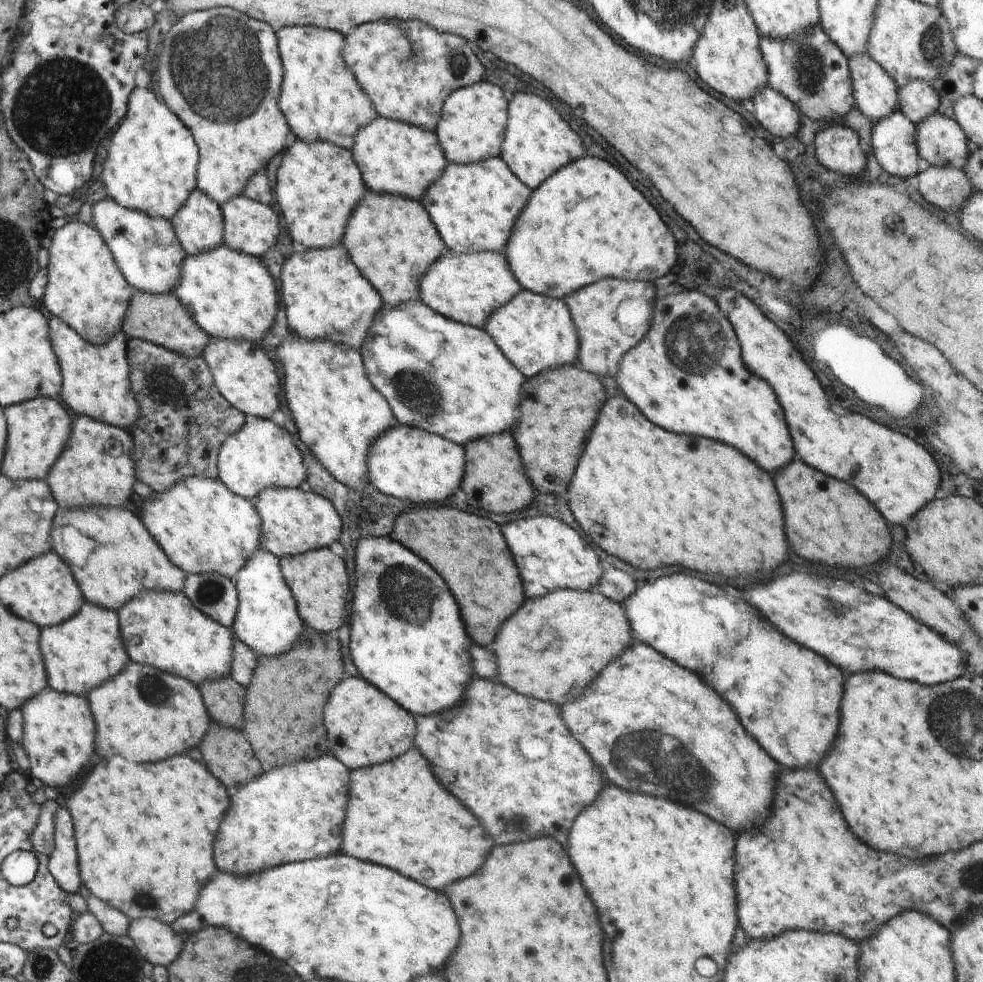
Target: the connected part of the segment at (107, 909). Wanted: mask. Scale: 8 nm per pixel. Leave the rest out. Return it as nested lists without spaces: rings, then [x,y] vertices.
[[[90,895],[86,900],[86,911],[92,913],[103,928],[104,933],[117,937],[126,937],[129,929],[129,918],[117,908]]]

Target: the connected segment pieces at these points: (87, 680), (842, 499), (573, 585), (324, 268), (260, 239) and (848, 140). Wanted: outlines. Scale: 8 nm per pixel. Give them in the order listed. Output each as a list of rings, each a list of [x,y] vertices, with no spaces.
[[[88,602],[80,607],[78,614],[66,622],[58,626],[44,627],[40,631],[39,648],[42,650],[43,659],[46,661],[49,687],[56,692],[72,693],[85,697],[96,687],[102,686],[112,677],[125,671],[128,663],[132,661],[126,645],[123,643],[118,612]]]
[[[794,458],[774,475],[774,484],[782,498],[784,528],[790,548],[800,558],[846,568],[862,568],[866,564],[884,562],[892,544],[889,524],[856,487],[826,476],[800,458]]]
[[[536,515],[513,522],[514,524],[506,524],[502,532],[520,570],[526,598],[540,598],[558,589],[600,593],[599,582],[603,575],[604,563],[599,560],[594,548],[574,529],[548,515]]]
[[[342,244],[323,249],[297,248],[284,261],[278,288],[287,323],[298,338],[332,341],[358,352],[383,306],[379,292],[362,276]]]
[[[239,195],[232,197],[219,207],[224,217],[223,244],[229,249],[261,259],[276,244],[280,226],[278,225],[278,215],[270,206]]]
[[[833,122],[816,136],[816,158],[832,172],[842,176],[858,178],[867,167],[865,152],[859,143],[858,135],[850,128]]]

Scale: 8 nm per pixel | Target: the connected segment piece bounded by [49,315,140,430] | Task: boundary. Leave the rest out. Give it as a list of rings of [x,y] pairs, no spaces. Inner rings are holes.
[[[50,315],[49,320],[51,343],[63,367],[61,397],[64,404],[68,404],[76,415],[125,430],[130,428],[140,414],[140,405],[134,398],[130,384],[130,365],[126,356],[128,336],[120,331],[106,344],[95,345],[58,317]]]

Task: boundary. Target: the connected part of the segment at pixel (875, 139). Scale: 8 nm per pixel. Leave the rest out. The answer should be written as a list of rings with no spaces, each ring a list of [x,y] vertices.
[[[900,110],[873,124],[871,143],[878,164],[895,177],[917,176],[923,162],[915,143],[915,124]]]

